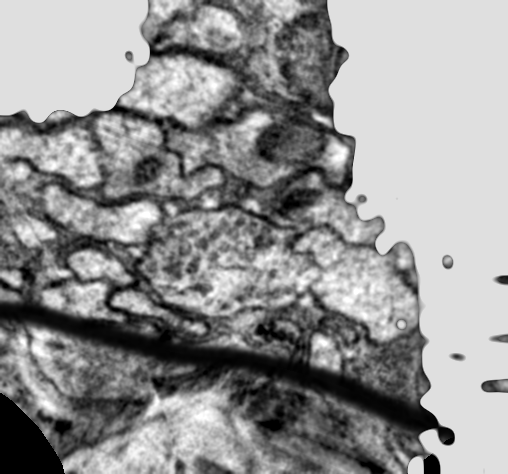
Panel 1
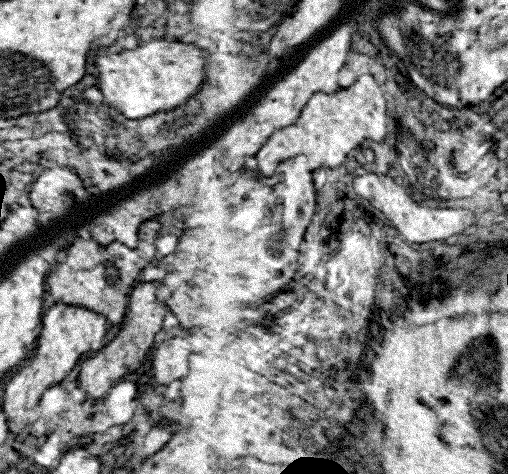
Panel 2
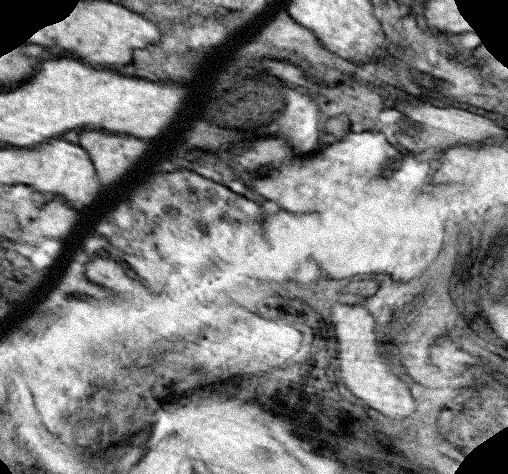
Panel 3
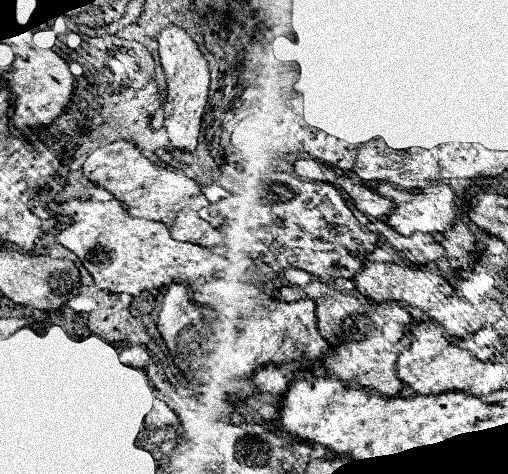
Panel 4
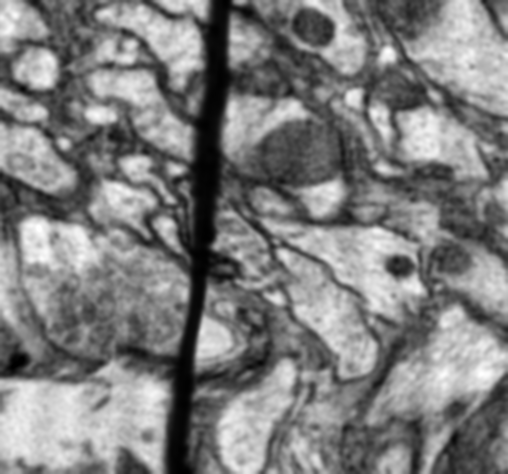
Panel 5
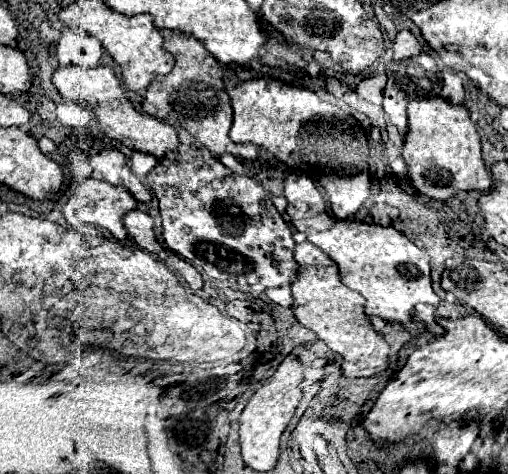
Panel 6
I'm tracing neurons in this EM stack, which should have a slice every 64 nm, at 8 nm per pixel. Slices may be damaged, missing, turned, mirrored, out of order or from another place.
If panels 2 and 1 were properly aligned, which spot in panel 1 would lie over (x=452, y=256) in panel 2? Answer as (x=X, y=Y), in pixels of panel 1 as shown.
(x=310, y=411)

